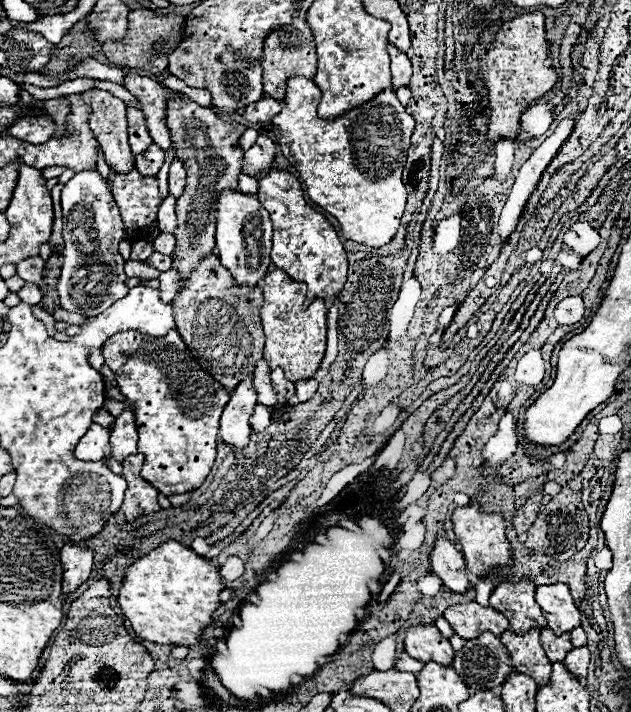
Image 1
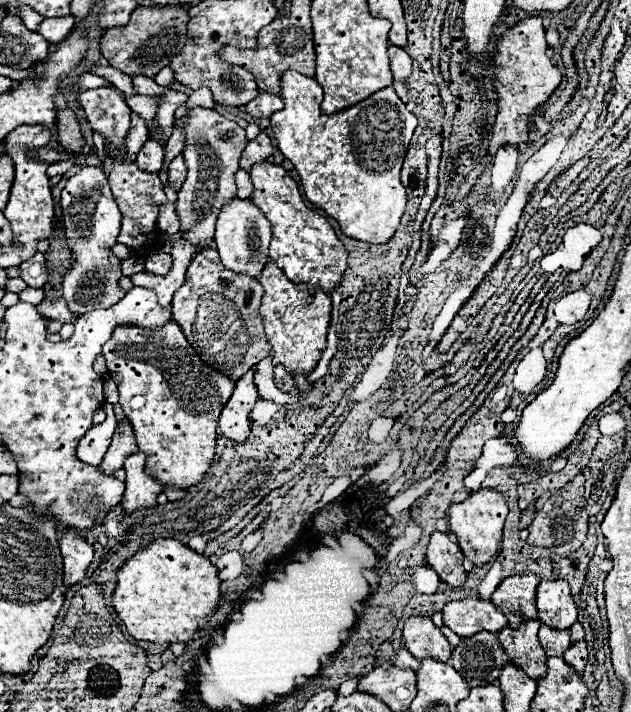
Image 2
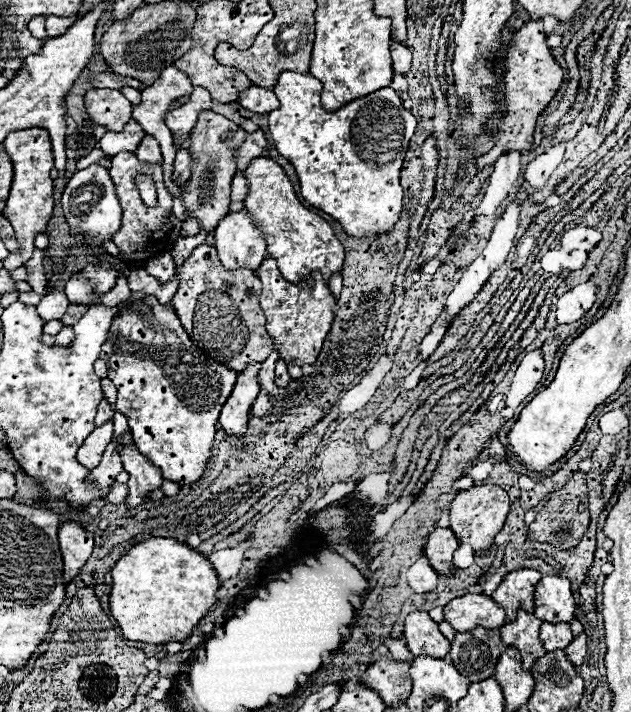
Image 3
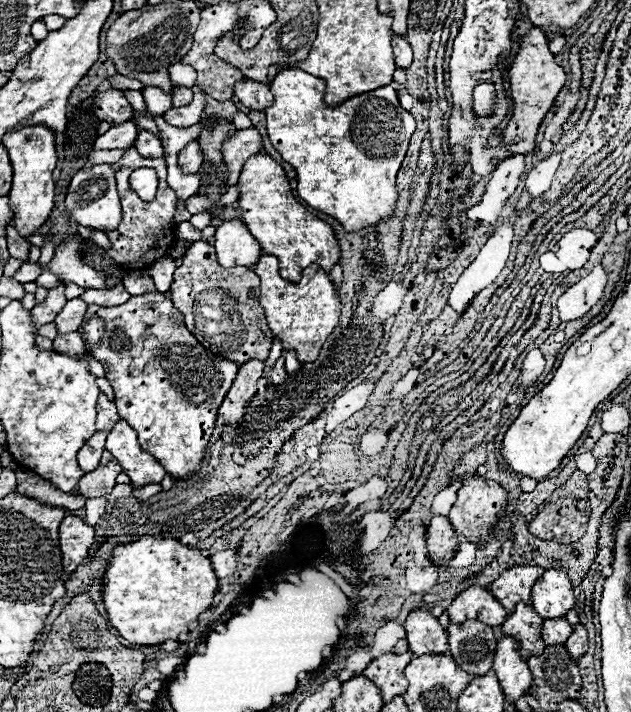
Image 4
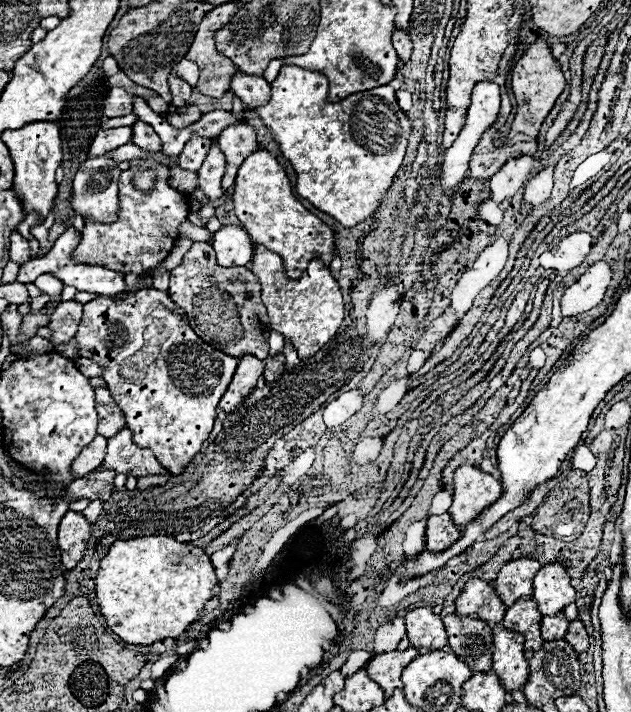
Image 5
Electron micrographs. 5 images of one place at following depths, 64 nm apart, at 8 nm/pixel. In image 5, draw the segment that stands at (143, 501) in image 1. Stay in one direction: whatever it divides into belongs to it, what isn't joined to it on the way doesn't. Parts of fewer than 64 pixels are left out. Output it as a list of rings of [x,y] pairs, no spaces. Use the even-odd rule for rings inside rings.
[[[126,426],[118,430],[112,438],[108,438],[104,466],[134,478],[142,478],[148,474],[162,474],[162,466],[154,458],[154,454],[146,448],[138,448],[132,440],[132,430]]]

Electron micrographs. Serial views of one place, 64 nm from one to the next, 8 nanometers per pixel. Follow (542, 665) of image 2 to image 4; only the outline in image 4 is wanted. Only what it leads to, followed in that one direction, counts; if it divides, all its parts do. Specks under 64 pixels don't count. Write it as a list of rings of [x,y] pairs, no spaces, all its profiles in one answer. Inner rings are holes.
[[[516,604],[514,612],[502,624],[502,634],[518,640],[520,654],[524,660],[528,660],[530,656],[542,654],[546,648],[540,638],[540,628],[542,628],[542,618],[532,610],[532,606]]]

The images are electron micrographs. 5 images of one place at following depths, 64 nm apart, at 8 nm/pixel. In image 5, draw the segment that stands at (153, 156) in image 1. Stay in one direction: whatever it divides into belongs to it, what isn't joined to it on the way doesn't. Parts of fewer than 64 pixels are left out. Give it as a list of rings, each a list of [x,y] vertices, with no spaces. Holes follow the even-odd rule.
[[[136,120],[136,124],[134,124],[132,128],[134,128],[132,142],[134,142],[136,146],[140,146],[144,152],[160,152],[160,150],[162,150],[160,138],[158,138],[158,134],[150,128],[150,124],[146,124],[146,122],[142,122],[142,120]]]

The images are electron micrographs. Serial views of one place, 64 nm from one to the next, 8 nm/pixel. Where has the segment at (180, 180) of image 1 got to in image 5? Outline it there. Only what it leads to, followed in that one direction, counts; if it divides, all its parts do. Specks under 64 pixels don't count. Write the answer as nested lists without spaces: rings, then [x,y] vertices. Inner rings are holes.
[[[190,138],[186,142],[182,154],[178,156],[178,166],[184,170],[198,172],[198,168],[202,166],[210,146],[212,146],[212,140],[208,140],[208,138]]]

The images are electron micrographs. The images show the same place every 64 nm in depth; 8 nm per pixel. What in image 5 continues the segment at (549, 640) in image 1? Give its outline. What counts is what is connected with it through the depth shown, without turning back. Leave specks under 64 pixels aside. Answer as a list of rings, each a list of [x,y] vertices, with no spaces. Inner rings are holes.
[[[558,612],[558,616],[544,616],[542,618],[542,638],[544,640],[560,640],[566,636],[570,622],[568,618]]]

